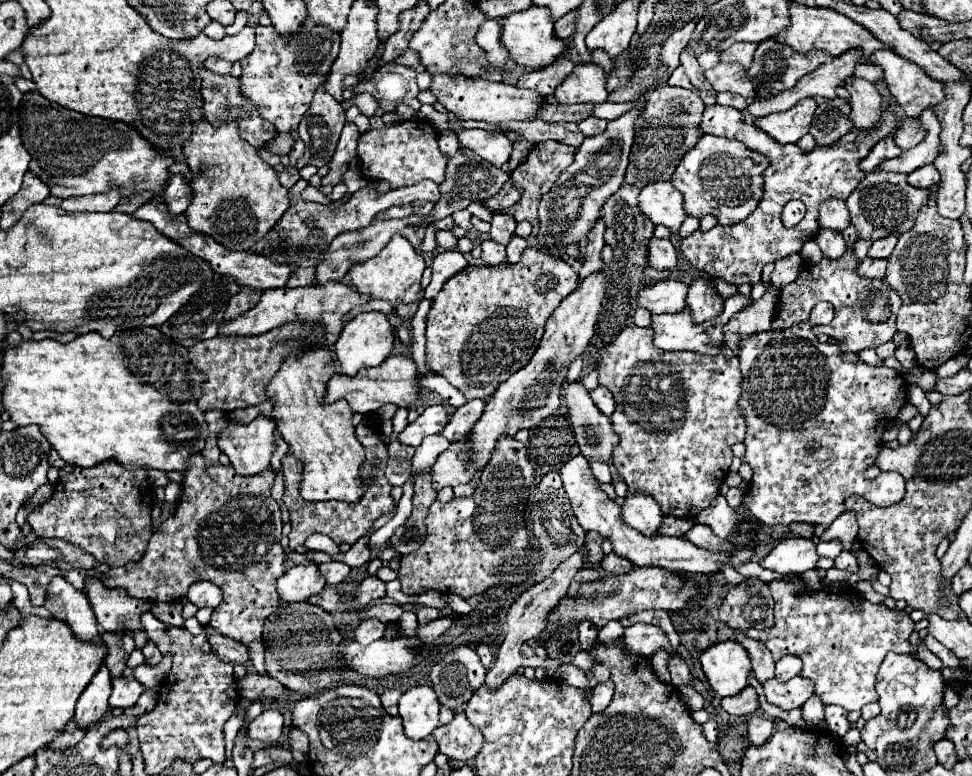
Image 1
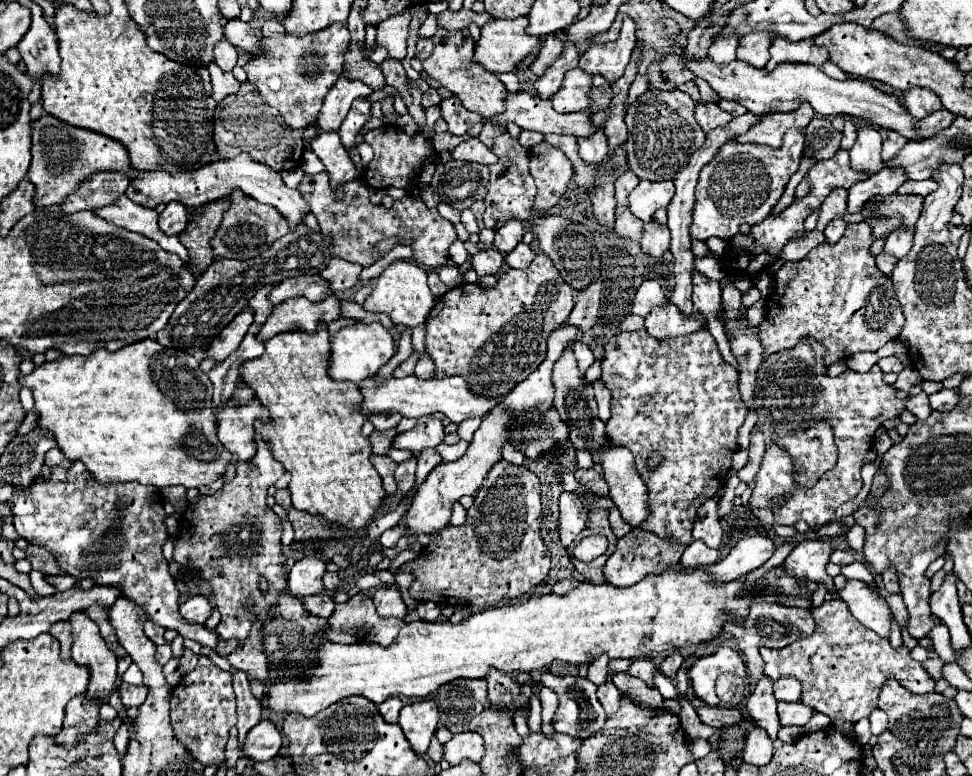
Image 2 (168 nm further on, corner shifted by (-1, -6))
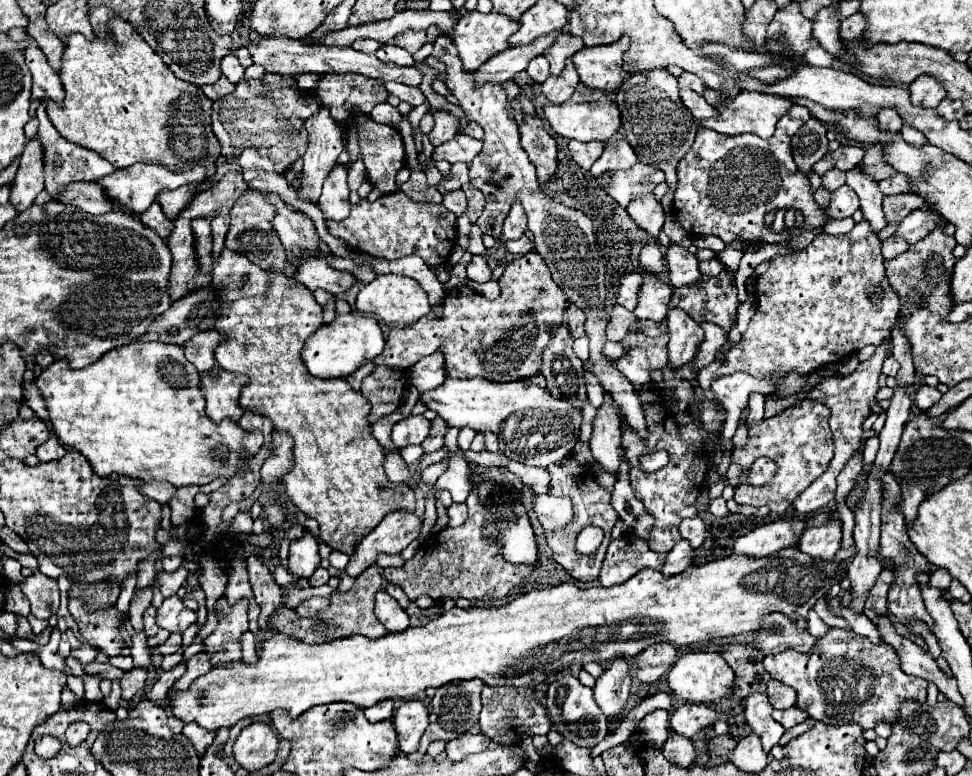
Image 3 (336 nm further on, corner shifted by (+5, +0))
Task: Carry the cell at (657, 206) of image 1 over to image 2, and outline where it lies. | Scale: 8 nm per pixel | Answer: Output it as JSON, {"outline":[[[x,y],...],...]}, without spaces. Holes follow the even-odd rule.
{"outline":[[[642,179],[636,189],[628,195],[628,207],[630,211],[642,219],[644,223],[650,223],[654,219],[654,211],[658,207],[666,207],[674,197],[674,183],[672,181],[660,181],[652,183]]]}

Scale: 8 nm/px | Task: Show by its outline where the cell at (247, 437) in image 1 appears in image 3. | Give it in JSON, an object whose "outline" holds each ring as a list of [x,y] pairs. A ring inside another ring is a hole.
{"outline":[[[220,371],[218,379],[212,379],[208,373],[202,375],[206,415],[214,423],[220,423],[222,419],[230,419],[236,423],[244,415],[244,409],[238,403],[244,383],[248,383],[244,375],[228,371]]]}

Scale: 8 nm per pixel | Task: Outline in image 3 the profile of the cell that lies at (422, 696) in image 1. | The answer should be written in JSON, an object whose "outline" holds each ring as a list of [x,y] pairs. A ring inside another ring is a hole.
{"outline":[[[418,699],[406,701],[402,707],[396,709],[392,723],[400,737],[400,751],[406,755],[414,753],[418,749],[422,733],[428,727],[428,707]]]}

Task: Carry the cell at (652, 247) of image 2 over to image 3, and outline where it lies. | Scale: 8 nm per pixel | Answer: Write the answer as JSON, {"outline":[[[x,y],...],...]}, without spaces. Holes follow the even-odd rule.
{"outline":[[[654,195],[638,197],[638,199],[630,201],[626,211],[640,229],[644,229],[652,237],[658,237],[658,233],[662,231],[662,225],[664,225],[664,211],[662,211],[662,205],[654,199]]]}

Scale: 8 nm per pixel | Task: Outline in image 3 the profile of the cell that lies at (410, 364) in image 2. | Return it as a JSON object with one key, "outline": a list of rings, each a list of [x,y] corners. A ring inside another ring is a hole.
{"outline":[[[530,251],[530,253],[522,255],[520,259],[514,259],[506,265],[506,269],[500,277],[500,295],[494,301],[476,293],[468,285],[456,285],[454,289],[450,289],[446,293],[446,297],[442,301],[442,317],[428,313],[412,325],[394,327],[386,339],[384,351],[374,359],[374,363],[404,371],[410,365],[414,365],[418,359],[422,359],[434,351],[442,351],[446,377],[460,377],[460,379],[484,377],[488,381],[498,381],[498,383],[526,379],[526,377],[530,377],[530,373],[540,371],[542,351],[552,337],[552,329],[562,323],[564,309],[566,309],[566,293],[552,281],[548,265],[540,257],[540,253]]]}

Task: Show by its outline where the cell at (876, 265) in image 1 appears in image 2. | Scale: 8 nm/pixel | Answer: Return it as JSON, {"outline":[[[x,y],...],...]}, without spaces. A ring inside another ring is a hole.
{"outline":[[[880,253],[880,255],[876,257],[876,263],[878,263],[878,269],[880,269],[880,271],[884,271],[884,275],[890,275],[890,273],[892,273],[892,269],[894,269],[894,265],[898,263],[898,259],[896,259],[894,255]]]}

